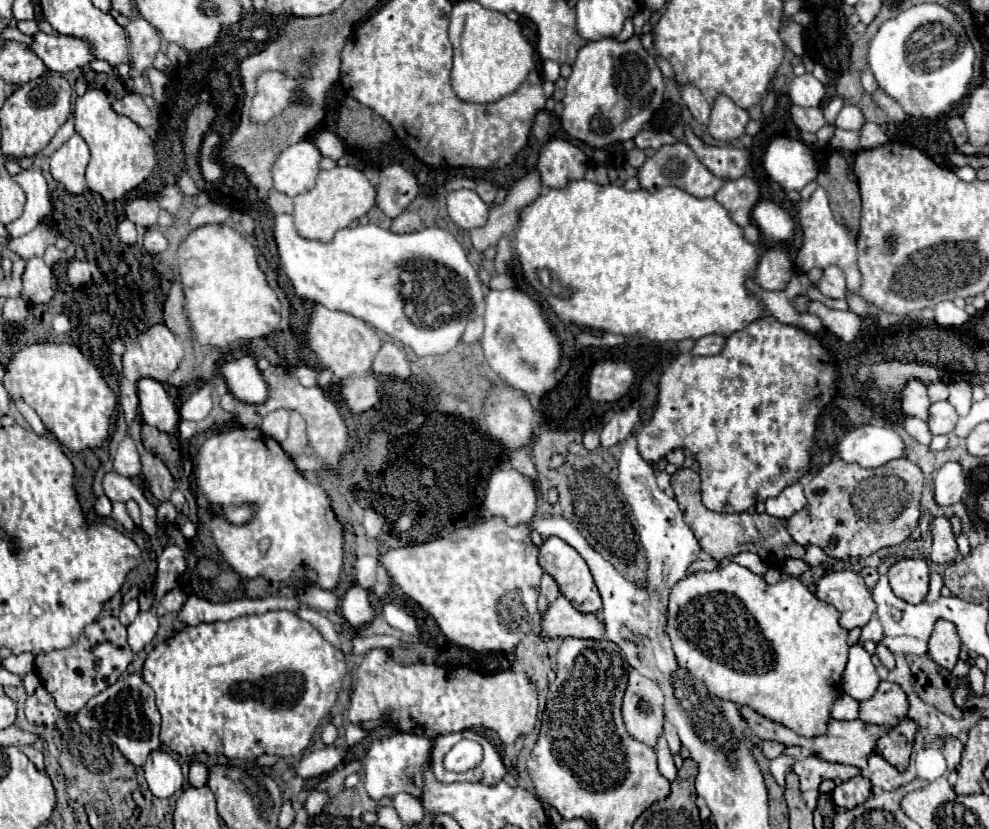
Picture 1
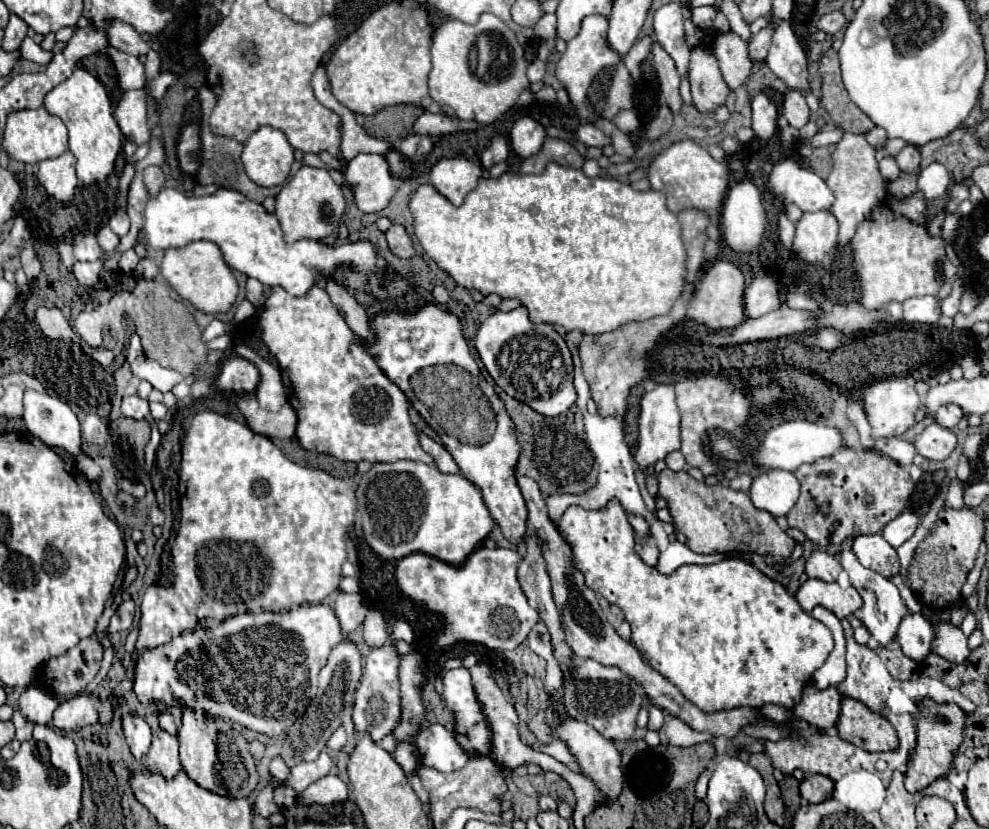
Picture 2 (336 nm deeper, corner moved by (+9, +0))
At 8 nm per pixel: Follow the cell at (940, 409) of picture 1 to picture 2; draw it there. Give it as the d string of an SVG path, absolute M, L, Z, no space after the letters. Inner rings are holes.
M947 405L947 407L941 407L939 411L937 411L937 423L941 425L941 427L955 427L959 421L961 421L961 417L965 415L965 411L961 409L961 407L957 407L957 405Z

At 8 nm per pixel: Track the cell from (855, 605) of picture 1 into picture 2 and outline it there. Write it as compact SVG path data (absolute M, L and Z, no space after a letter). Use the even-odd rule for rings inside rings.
M807 579L805 583L801 583L795 597L803 607L803 611L811 613L813 607L821 605L831 613L835 613L837 619L855 613L863 605L859 593L851 585L841 587L839 583L825 583L821 579Z

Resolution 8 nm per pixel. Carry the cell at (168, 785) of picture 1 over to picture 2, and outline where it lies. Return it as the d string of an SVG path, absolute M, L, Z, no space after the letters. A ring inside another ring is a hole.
M133 711L121 717L121 725L125 741L131 747L131 753L135 755L135 759L143 759L147 755L147 747L151 747L151 727L141 715Z

